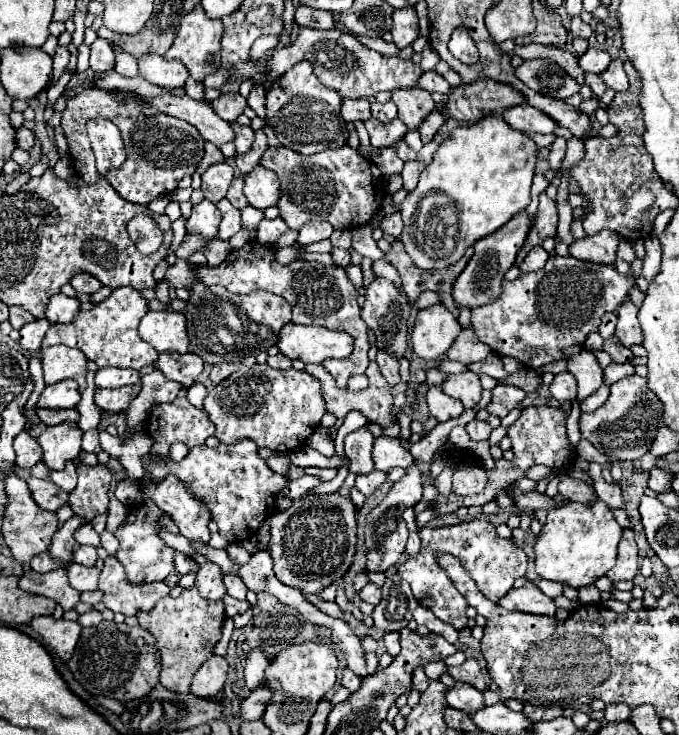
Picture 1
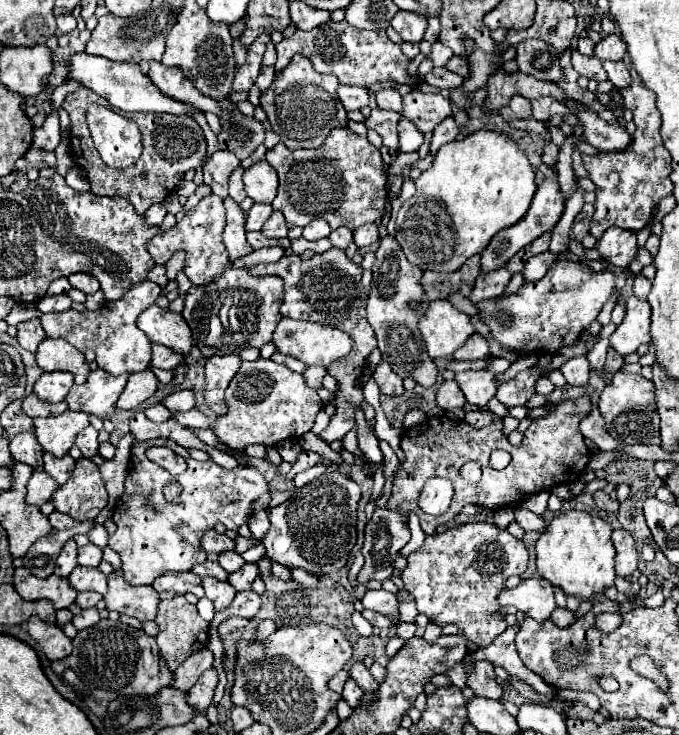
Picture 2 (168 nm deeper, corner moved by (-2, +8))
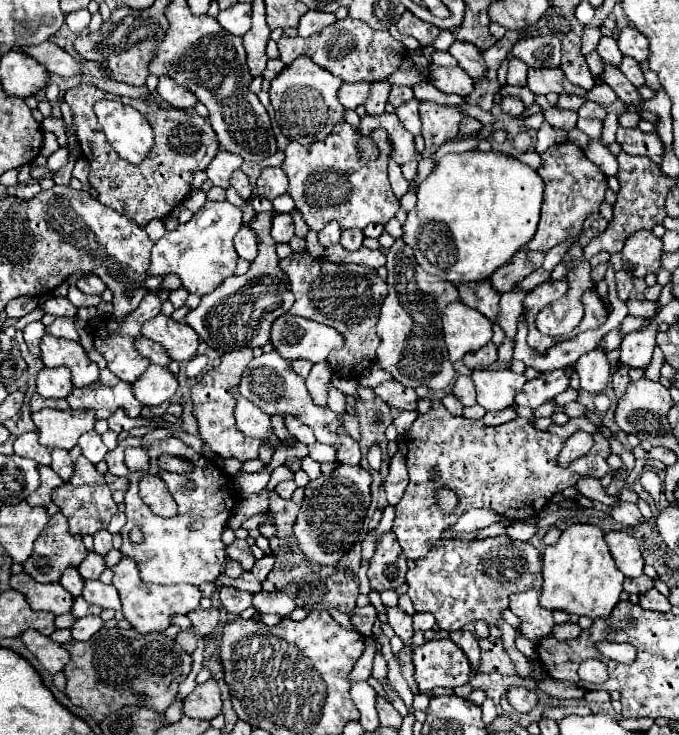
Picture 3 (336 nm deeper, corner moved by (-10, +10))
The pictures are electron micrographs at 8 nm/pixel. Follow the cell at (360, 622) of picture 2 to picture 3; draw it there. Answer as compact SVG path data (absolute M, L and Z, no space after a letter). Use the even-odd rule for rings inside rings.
M378 653L376 655L376 659L374 659L374 673L372 673L372 677L374 679L386 679L386 673L388 673L388 665L386 665L386 659Z

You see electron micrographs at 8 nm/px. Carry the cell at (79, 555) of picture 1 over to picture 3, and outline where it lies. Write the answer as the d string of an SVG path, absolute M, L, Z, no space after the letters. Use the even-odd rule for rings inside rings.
M90 551L88 557L80 563L78 573L80 573L80 577L82 577L84 581L90 581L90 579L98 579L104 569L106 569L104 557L100 557L100 555L96 555L96 553Z

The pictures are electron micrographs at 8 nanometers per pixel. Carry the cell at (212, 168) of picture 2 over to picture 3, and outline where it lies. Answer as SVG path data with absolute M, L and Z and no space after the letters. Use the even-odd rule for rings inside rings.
M220 149L218 155L212 159L212 163L208 165L206 175L208 175L208 179L210 179L214 185L226 189L226 187L230 185L230 183L228 183L228 181L230 181L230 175L232 175L236 169L240 169L240 165L242 165L242 157Z

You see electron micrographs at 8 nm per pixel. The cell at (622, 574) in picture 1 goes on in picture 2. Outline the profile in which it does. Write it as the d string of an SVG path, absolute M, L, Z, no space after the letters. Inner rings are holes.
M616 529L612 533L612 541L616 547L616 575L630 577L638 565L638 551L636 541L626 529Z

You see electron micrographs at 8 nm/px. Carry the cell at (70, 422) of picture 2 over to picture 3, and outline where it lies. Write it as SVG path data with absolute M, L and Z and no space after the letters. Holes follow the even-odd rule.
M42 409L32 413L32 421L40 433L40 443L48 449L62 447L72 449L80 435L94 429L94 411L58 411L58 409Z

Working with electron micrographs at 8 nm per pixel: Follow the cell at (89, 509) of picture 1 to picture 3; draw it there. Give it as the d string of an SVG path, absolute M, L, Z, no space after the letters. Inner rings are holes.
M82 455L78 459L74 459L74 473L72 473L72 477L62 487L54 489L52 501L58 505L60 513L66 515L68 525L70 525L70 533L74 533L74 535L94 535L96 531L106 529L110 519L118 511L118 505L114 503L112 491L108 489L104 477Z

